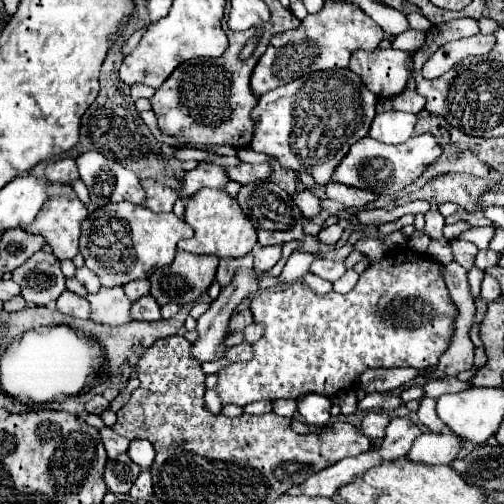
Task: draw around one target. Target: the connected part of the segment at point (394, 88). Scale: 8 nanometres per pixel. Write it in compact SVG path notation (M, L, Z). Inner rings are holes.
M393 48L355 50L349 70L355 72L379 100L401 94L409 80L407 52Z

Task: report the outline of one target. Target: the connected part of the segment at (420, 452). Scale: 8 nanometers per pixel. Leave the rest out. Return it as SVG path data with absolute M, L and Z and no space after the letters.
M421 434L407 458L421 464L451 464L461 450L461 438L455 434Z

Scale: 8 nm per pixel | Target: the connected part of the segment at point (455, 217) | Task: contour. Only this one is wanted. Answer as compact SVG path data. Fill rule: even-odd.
M461 211L459 214L453 214L445 218L446 224L453 224L458 221L468 222L471 227L492 226L492 222L483 213Z

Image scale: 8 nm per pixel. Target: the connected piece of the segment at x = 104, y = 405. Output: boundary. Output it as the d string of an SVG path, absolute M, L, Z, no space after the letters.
M93 396L87 404L85 404L85 410L91 412L91 414L101 414L103 410L109 408L109 402L103 398L103 396Z

